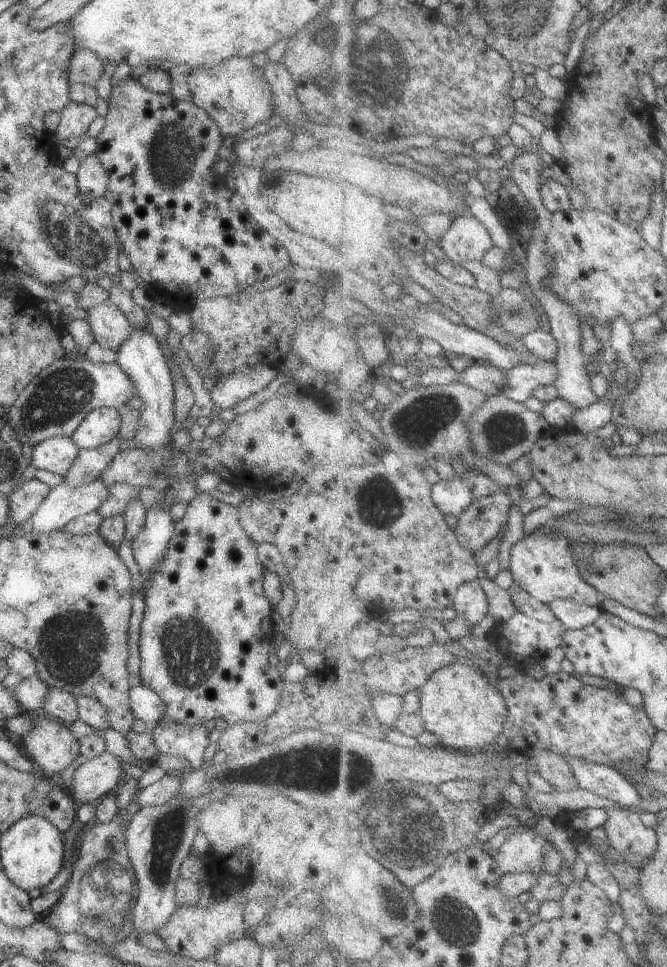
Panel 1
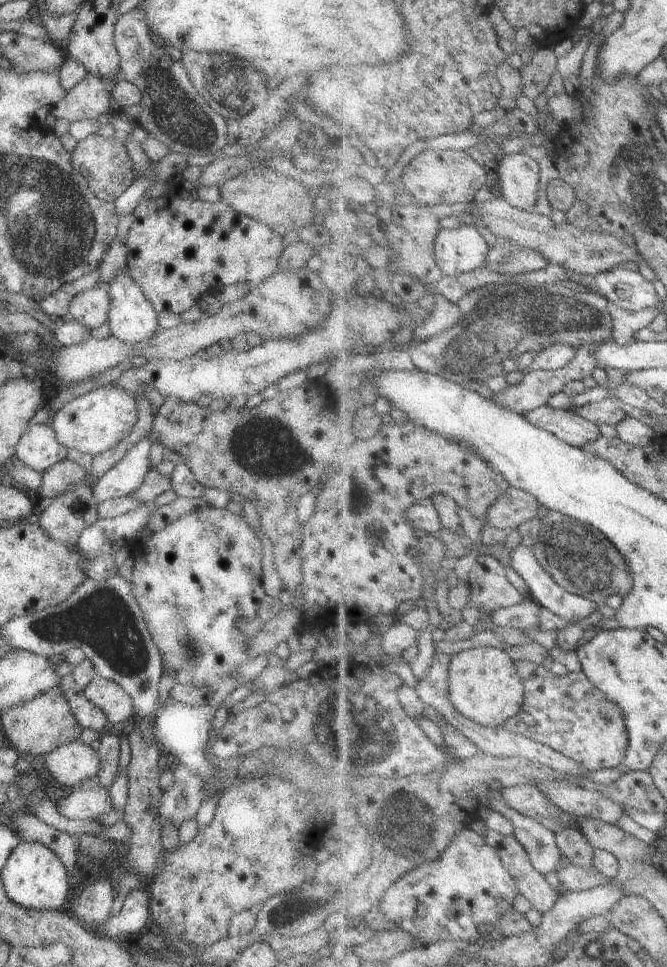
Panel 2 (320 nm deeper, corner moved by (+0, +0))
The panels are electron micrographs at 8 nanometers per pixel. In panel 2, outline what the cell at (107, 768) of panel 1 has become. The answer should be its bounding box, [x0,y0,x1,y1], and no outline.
[44,741,100,786]

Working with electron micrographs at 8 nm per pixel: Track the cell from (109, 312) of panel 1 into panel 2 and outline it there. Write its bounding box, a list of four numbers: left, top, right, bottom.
[69,283,110,329]

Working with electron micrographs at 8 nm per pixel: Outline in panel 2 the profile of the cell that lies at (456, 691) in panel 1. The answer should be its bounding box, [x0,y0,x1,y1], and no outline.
[449,644,527,727]

